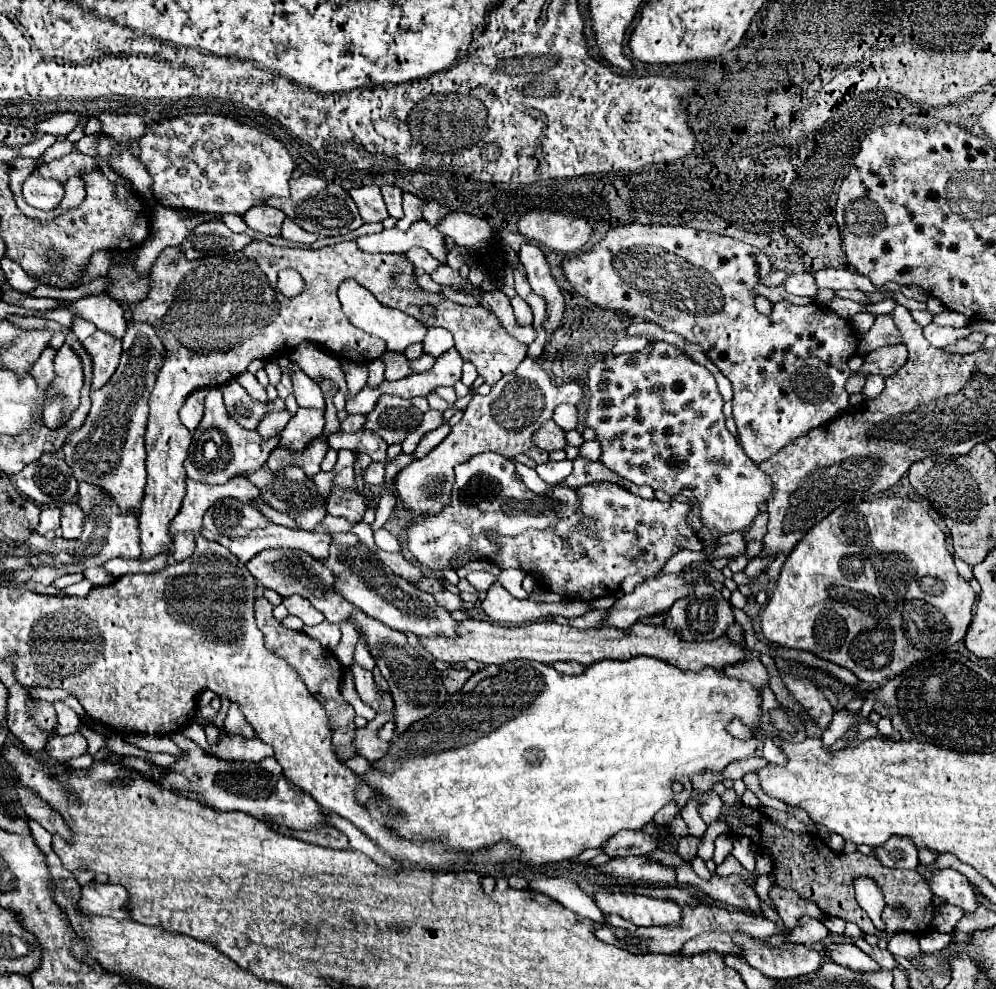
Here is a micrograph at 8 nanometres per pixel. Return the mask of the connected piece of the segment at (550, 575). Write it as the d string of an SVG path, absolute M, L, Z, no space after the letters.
M609 482L587 484L587 486L577 488L577 492L579 492L579 500L581 500L581 510L597 518L593 528L589 528L587 532L573 530L565 538L555 536L553 528L547 528L547 530L529 528L527 532L523 532L521 536L515 536L515 538L493 536L493 540L497 540L497 544L501 546L501 550L491 560L503 570L505 568L523 570L525 574L533 576L541 588L555 592L563 598L591 602L591 600L597 600L597 598L603 598L603 596L613 596L619 590L619 584L623 582L625 576L631 576L631 574L637 574L637 572L643 574L645 578L657 576L657 572L665 566L665 562L675 552L679 552L677 538L695 534L693 528L685 522L685 514L691 510L691 504L687 504L687 502L645 500L645 498L633 496L625 488L619 488L617 484L609 484Z

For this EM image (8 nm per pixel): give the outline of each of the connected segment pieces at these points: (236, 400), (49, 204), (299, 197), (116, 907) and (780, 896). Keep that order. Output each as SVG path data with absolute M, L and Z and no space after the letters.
M229 380L221 386L223 392L223 400L225 400L225 408L229 412L229 416L233 416L233 420L237 420L237 424L241 424L247 430L257 430L257 424L263 420L263 416L271 410L285 410L285 400L277 398L273 402L261 404L257 400L253 400L245 388L241 388L241 384L237 384L237 380Z
M29 174L23 182L23 198L29 206L39 210L53 210L61 204L65 186L59 180L45 180L39 174Z
M301 174L299 178L291 178L289 186L291 186L289 198L281 200L281 198L271 196L269 200L265 200L265 204L283 210L303 230L313 232L317 236L343 236L347 232L363 226L357 204L349 196L349 192L343 190L341 186L329 184L329 182L325 182L317 176L311 176L311 174Z
M89 882L81 886L81 912L85 914L99 914L99 916L111 916L117 920L129 918L129 914L123 910L123 904L127 902L129 894L125 888L117 884L101 884L101 882Z
M773 884L769 888L769 900L773 902L779 918L783 920L783 924L787 928L793 928L799 920L799 916L807 914L813 916L817 920L825 920L827 916L821 912L821 908L817 908L817 904L803 900L801 896L797 896L797 892L793 892L791 888L777 888L777 884Z

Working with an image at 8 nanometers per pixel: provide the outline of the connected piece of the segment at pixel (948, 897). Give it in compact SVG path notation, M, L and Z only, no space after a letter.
M941 868L941 870L933 870L931 876L927 878L929 890L939 896L945 898L945 902L961 906L965 912L973 912L977 908L977 900L973 894L973 886L969 884L969 880L951 870L951 868Z

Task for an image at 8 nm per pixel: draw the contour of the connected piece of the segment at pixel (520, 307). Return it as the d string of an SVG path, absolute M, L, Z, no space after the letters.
M515 296L513 300L511 300L511 306L513 306L513 310L515 310L515 318L517 318L517 322L519 324L531 324L533 322L533 312L531 312L531 308L529 308L529 304L525 304L525 300L521 300L519 296Z

